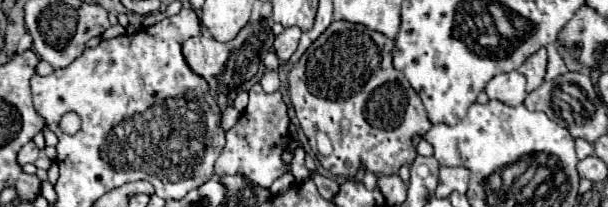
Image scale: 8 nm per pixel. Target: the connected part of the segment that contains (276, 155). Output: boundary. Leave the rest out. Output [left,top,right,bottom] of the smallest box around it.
[215,84,291,188]

